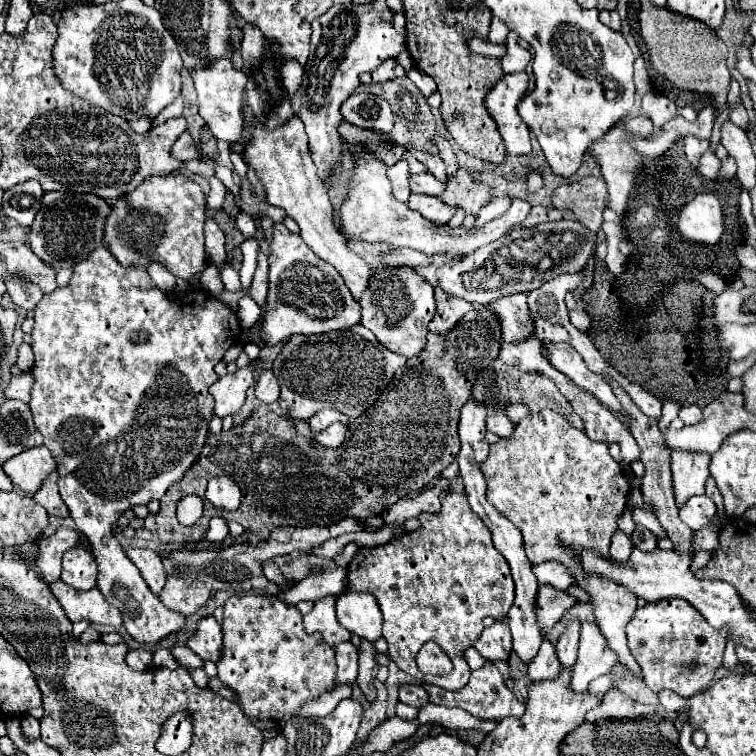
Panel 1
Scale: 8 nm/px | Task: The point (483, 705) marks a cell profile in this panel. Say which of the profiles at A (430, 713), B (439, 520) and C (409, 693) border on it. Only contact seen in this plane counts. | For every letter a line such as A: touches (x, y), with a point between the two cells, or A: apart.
A: touches (465, 711)
B: touches (448, 689)
C: touches (426, 692)

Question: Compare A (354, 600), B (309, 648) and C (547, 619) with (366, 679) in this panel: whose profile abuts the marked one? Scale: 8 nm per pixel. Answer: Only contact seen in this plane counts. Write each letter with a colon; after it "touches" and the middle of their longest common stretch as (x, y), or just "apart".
A: touches (368, 640)
B: apart
C: apart

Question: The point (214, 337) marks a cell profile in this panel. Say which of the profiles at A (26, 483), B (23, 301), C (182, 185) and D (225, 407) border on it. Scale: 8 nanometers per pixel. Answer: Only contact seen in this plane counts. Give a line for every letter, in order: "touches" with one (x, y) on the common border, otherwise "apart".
A: touches (51, 455)
B: touches (39, 302)
C: touches (120, 261)
D: touches (212, 395)

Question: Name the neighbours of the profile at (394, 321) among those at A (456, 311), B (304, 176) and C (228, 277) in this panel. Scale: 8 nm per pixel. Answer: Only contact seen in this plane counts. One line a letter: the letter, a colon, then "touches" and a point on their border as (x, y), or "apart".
A: touches (435, 310)
B: touches (369, 284)
C: apart

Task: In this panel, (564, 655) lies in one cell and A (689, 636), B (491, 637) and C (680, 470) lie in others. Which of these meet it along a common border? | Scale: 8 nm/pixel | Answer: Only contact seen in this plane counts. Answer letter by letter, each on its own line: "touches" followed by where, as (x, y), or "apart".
A: apart
B: apart
C: apart

